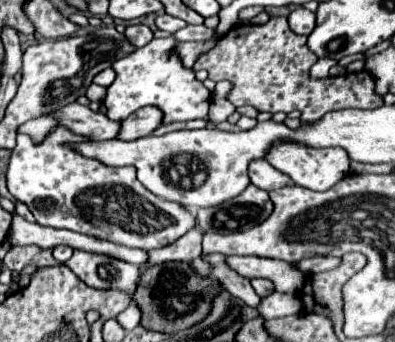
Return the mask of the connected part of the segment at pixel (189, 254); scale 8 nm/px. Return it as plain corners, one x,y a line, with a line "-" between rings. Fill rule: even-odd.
189,230
187,234
183,234
179,240
175,240
169,246
157,248
157,250
149,250
149,258
147,262
141,266
141,274
155,264
163,264
167,260
195,260
201,256
201,232
199,230

